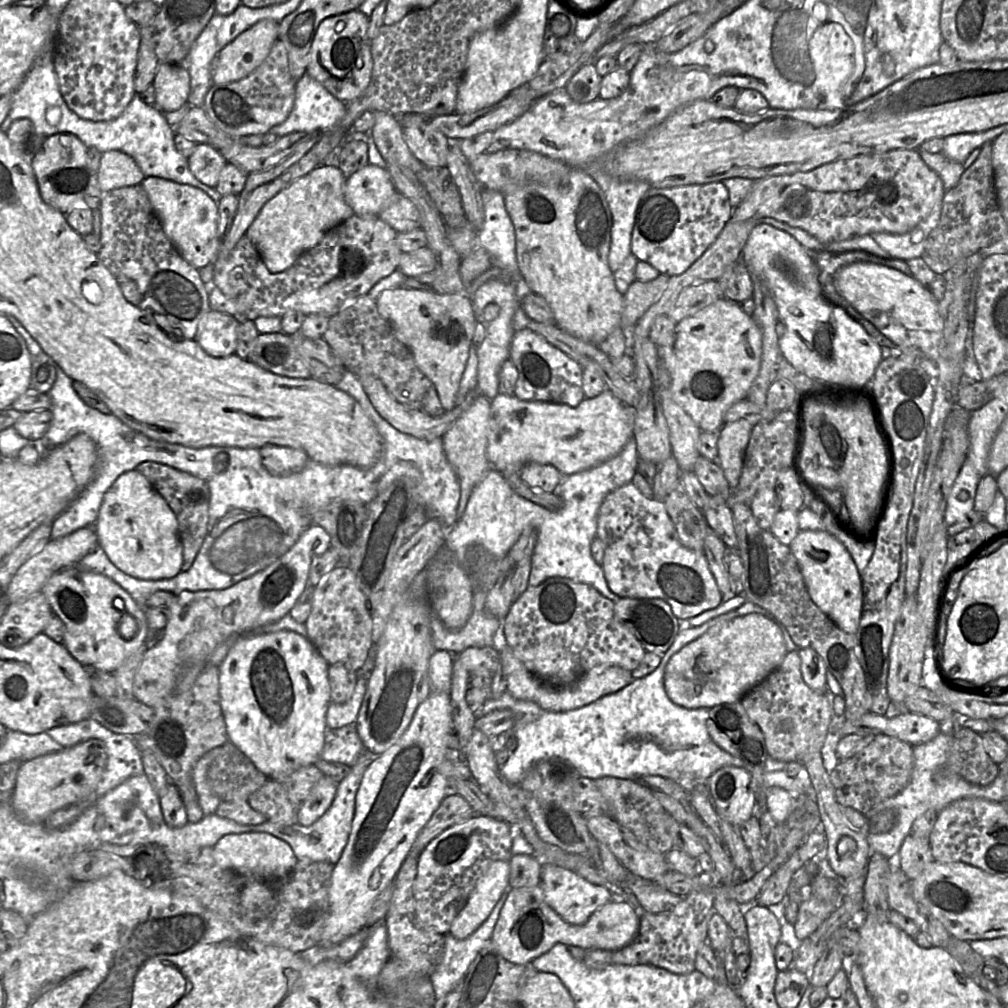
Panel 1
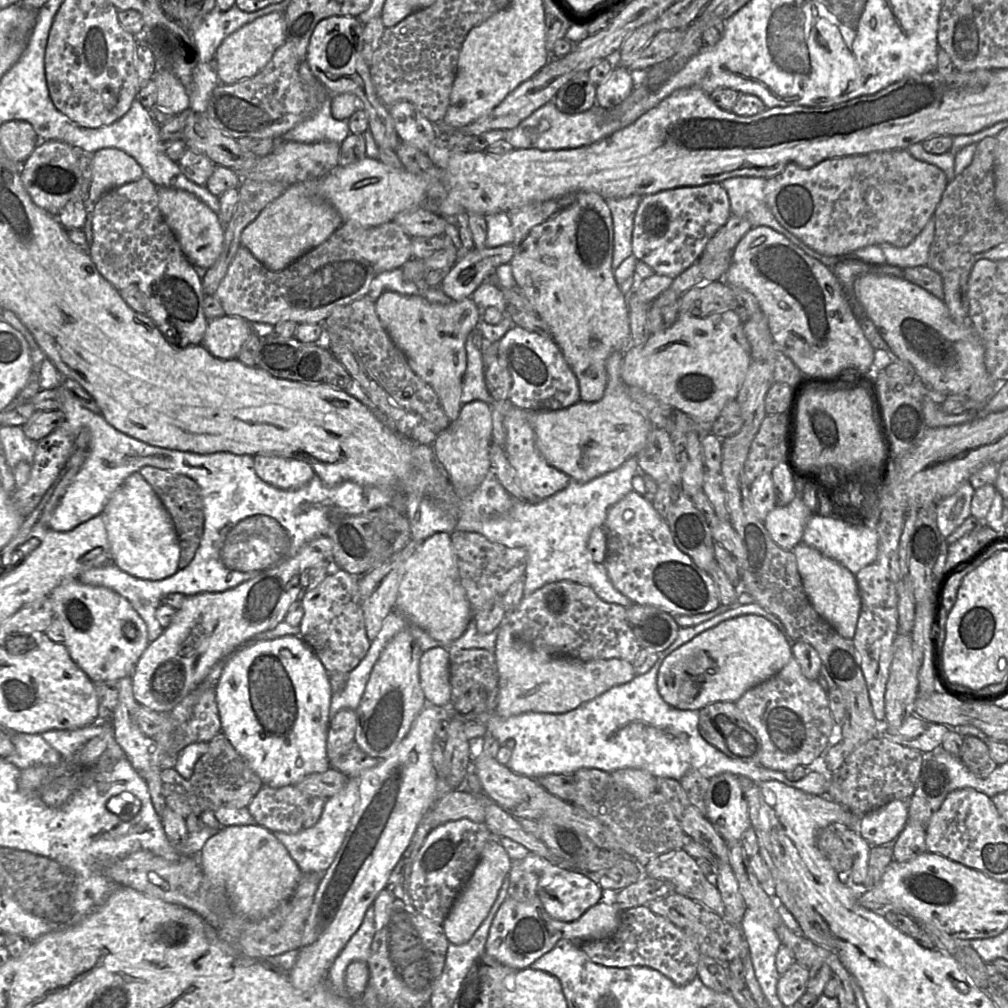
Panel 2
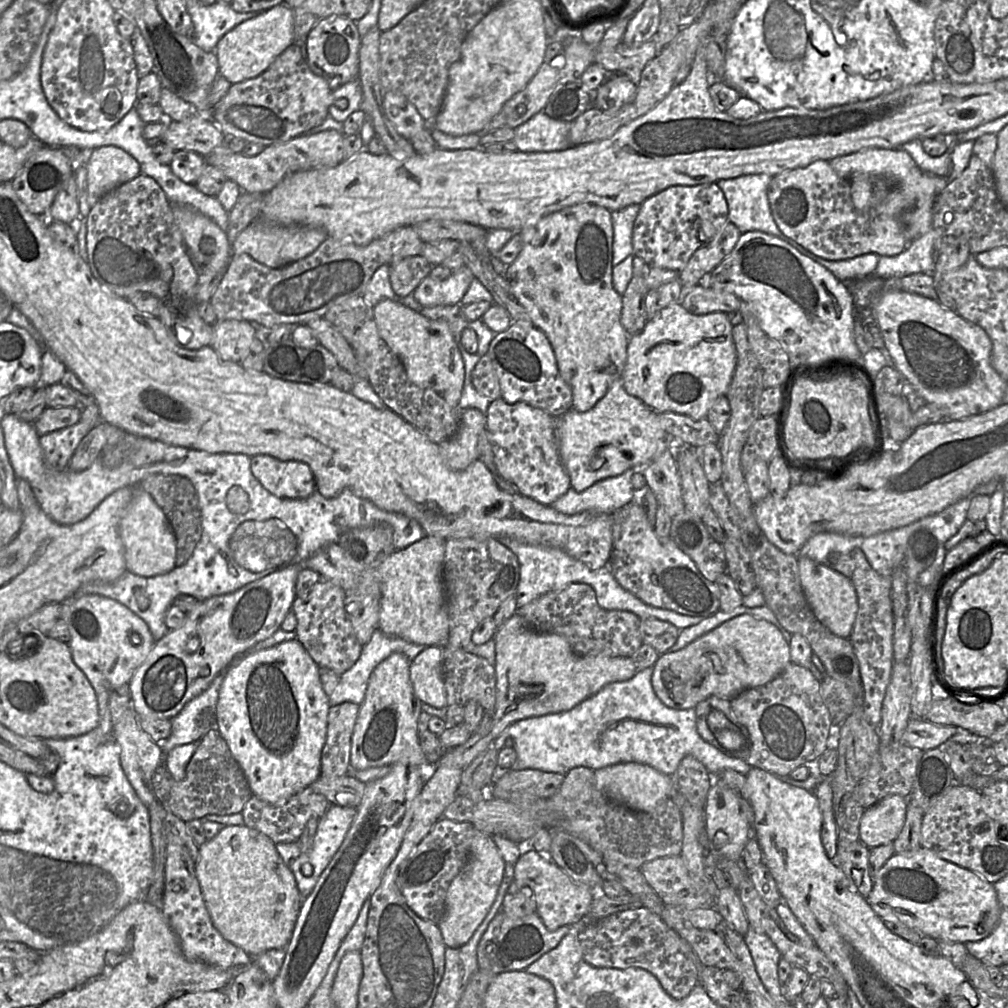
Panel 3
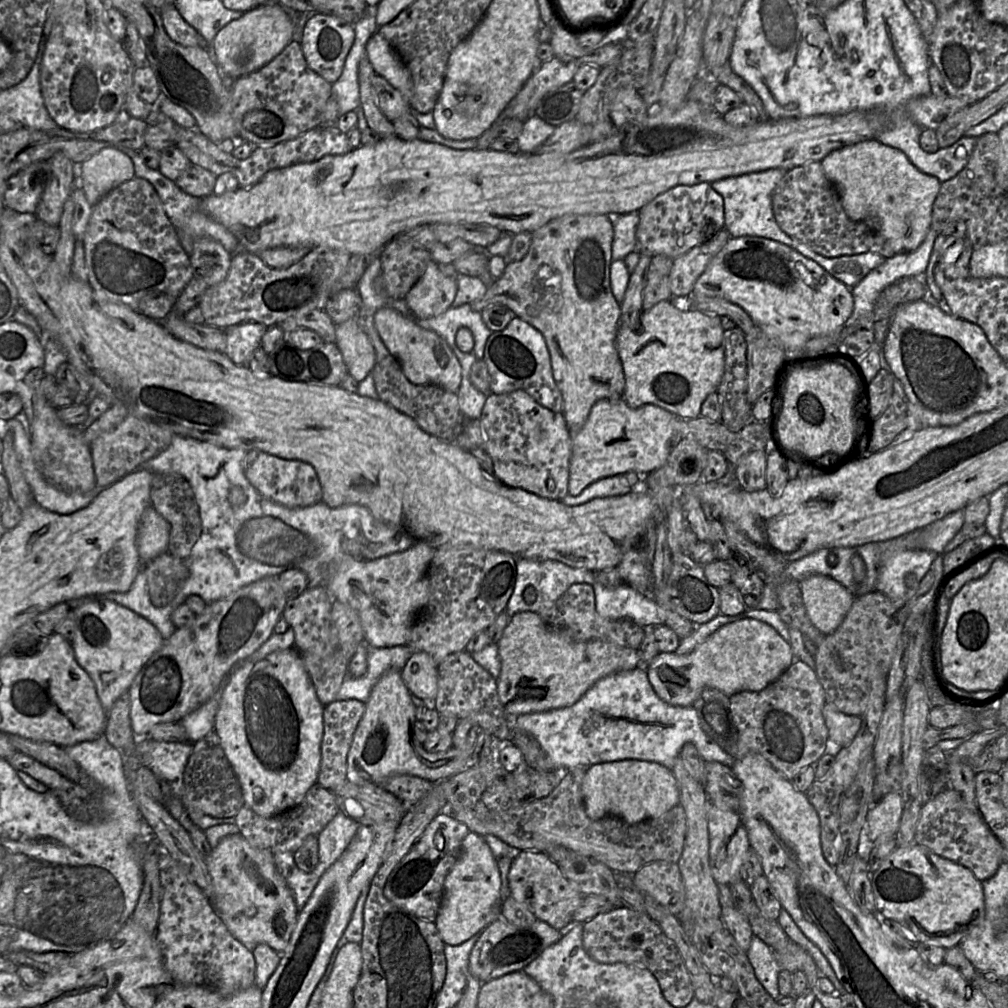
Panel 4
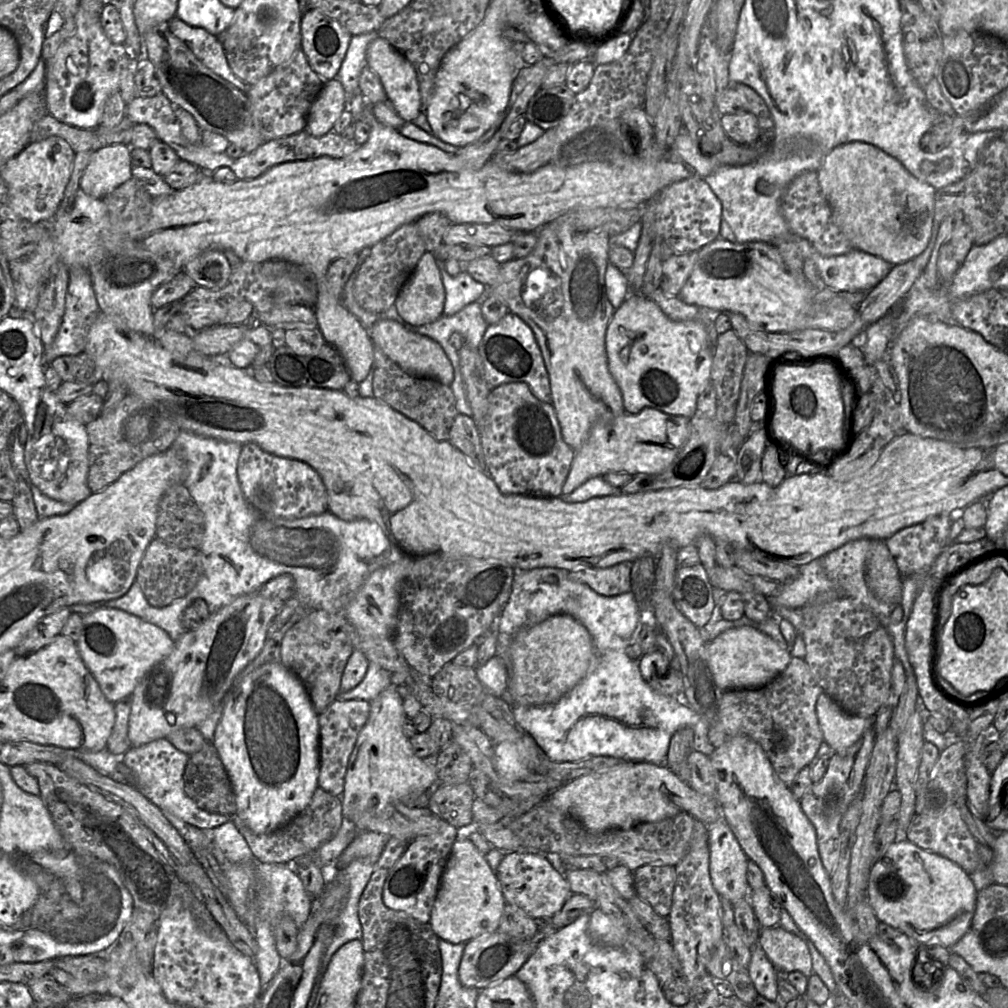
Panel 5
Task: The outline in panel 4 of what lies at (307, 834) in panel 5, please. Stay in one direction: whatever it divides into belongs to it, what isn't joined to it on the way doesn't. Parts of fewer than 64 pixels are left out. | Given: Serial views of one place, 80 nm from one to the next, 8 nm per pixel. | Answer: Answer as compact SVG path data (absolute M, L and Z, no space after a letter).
M318 782L296 806L272 817L257 815L243 806L235 816L235 824L249 844L258 849L268 849L274 855L280 852L295 853L309 835L319 835L326 825L340 812L335 794Z

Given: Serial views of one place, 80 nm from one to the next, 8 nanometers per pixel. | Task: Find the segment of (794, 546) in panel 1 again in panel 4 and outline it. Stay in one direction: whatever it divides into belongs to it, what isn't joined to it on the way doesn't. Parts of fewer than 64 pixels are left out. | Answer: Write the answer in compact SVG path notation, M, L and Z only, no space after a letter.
M824 575L800 581L806 613L812 624L827 635L833 633L849 612L855 596L842 584Z

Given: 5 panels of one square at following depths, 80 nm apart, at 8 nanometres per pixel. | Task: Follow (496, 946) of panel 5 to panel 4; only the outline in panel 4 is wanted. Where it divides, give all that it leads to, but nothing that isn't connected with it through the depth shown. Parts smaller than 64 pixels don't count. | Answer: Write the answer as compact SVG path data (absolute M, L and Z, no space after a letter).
M500 916L483 929L482 934L473 946L469 956L469 971L481 983L501 977L507 973L521 971L537 958L543 950L559 941L578 923L570 922L561 930L556 930L546 922L537 919L535 923L526 927L510 924Z

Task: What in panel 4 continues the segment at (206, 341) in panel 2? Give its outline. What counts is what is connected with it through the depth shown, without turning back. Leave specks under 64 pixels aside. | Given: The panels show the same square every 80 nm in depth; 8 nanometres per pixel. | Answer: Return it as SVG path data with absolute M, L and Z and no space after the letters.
M245 322L223 329L226 347L223 351L234 364L246 365L253 351L261 345L267 327L260 323Z

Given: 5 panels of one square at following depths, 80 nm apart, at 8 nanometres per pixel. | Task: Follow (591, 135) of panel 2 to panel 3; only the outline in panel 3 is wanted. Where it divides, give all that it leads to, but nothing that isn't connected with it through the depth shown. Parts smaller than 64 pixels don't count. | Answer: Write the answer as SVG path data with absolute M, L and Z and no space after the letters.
M544 111L514 129L513 142L521 152L561 151L571 147L571 122L549 117Z

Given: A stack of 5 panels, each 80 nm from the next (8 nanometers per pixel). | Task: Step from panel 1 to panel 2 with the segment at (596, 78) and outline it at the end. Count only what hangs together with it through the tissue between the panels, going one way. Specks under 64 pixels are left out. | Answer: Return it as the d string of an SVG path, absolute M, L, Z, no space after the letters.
M580 72L561 87L552 101L563 113L582 113L596 104L596 88L588 72Z

